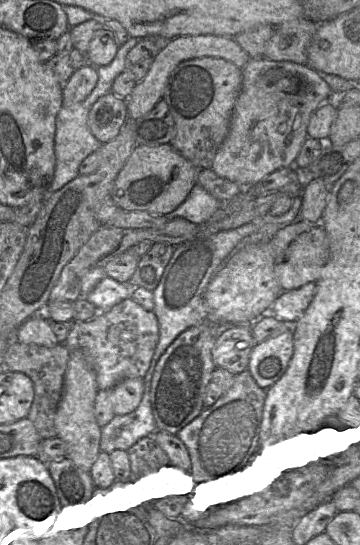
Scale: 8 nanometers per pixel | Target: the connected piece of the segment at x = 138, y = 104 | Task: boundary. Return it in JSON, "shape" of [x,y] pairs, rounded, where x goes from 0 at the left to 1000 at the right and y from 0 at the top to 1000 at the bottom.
{"shape":[[[583,62],[486,68],[433,99],[411,134],[375,156],[364,172],[353,180],[342,180],[350,183],[356,217],[383,218],[414,207],[433,189],[453,180],[467,143],[486,123],[506,112],[553,105],[617,106],[639,112],[667,127],[672,127],[694,110],[689,99],[647,68]]]}

